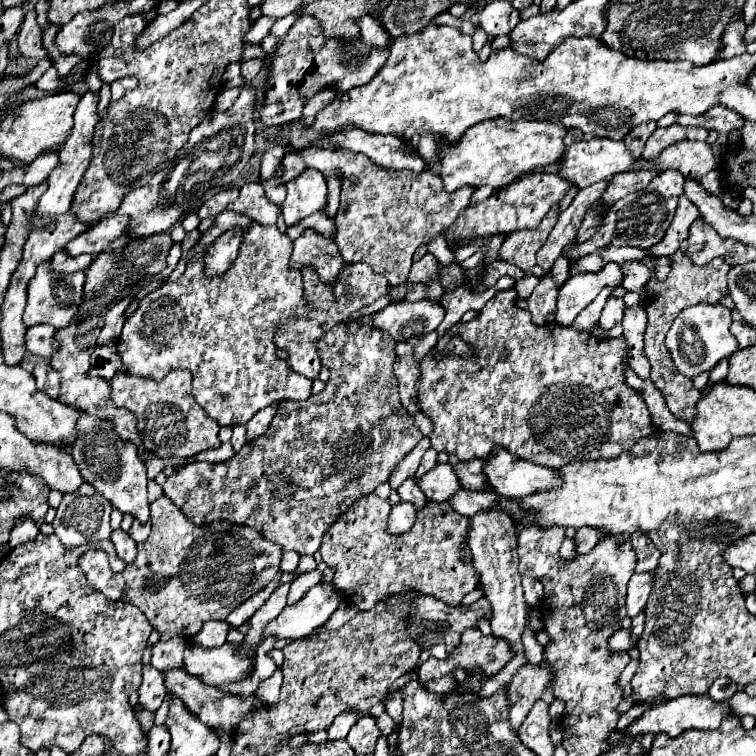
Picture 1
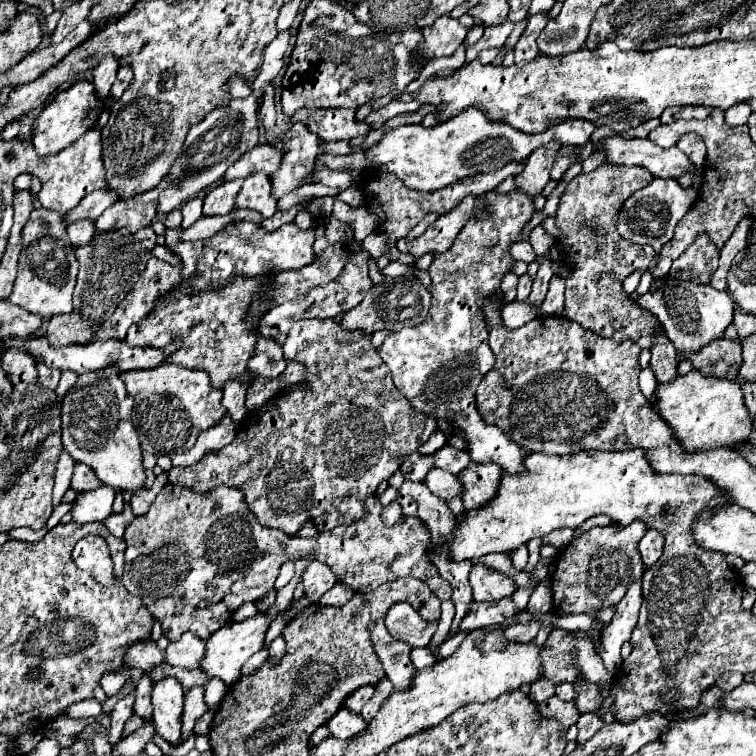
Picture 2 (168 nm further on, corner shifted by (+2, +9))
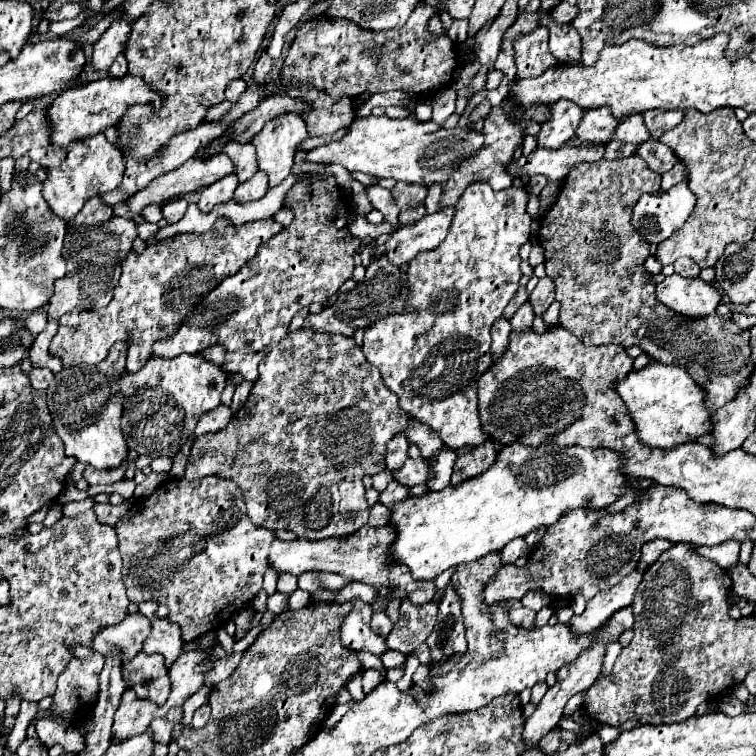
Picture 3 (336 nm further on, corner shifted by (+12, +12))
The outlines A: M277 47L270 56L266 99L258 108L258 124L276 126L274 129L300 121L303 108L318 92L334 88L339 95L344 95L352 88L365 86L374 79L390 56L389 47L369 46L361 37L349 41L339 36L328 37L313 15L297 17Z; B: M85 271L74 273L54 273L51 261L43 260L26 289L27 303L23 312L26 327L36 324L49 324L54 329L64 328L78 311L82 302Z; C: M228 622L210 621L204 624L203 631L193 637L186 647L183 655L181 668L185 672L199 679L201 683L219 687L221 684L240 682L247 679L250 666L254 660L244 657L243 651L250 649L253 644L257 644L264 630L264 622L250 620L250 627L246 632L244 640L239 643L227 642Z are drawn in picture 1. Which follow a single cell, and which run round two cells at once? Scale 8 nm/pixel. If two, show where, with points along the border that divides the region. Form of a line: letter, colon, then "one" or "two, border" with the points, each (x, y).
A: one
B: one
C: two, border (226, 642), (214, 647), (204, 647), (189, 643)

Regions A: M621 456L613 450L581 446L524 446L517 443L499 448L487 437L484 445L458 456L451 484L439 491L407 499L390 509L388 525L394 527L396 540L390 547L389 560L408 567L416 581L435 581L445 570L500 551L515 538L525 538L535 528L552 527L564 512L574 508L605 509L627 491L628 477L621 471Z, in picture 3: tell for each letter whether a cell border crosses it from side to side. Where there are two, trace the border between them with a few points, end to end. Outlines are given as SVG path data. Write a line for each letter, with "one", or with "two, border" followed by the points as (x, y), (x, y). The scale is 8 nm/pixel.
A: two, border (500, 448), (493, 462), (483, 471), (473, 477), (451, 484)

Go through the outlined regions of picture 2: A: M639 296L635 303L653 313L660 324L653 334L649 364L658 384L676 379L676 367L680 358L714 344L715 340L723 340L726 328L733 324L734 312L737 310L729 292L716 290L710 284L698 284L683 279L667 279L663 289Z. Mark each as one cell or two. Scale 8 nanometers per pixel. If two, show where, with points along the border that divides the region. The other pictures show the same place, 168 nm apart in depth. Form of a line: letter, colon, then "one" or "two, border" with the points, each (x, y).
A: two, border (660, 325), (667, 338), (673, 344), (675, 352), (680, 357)

